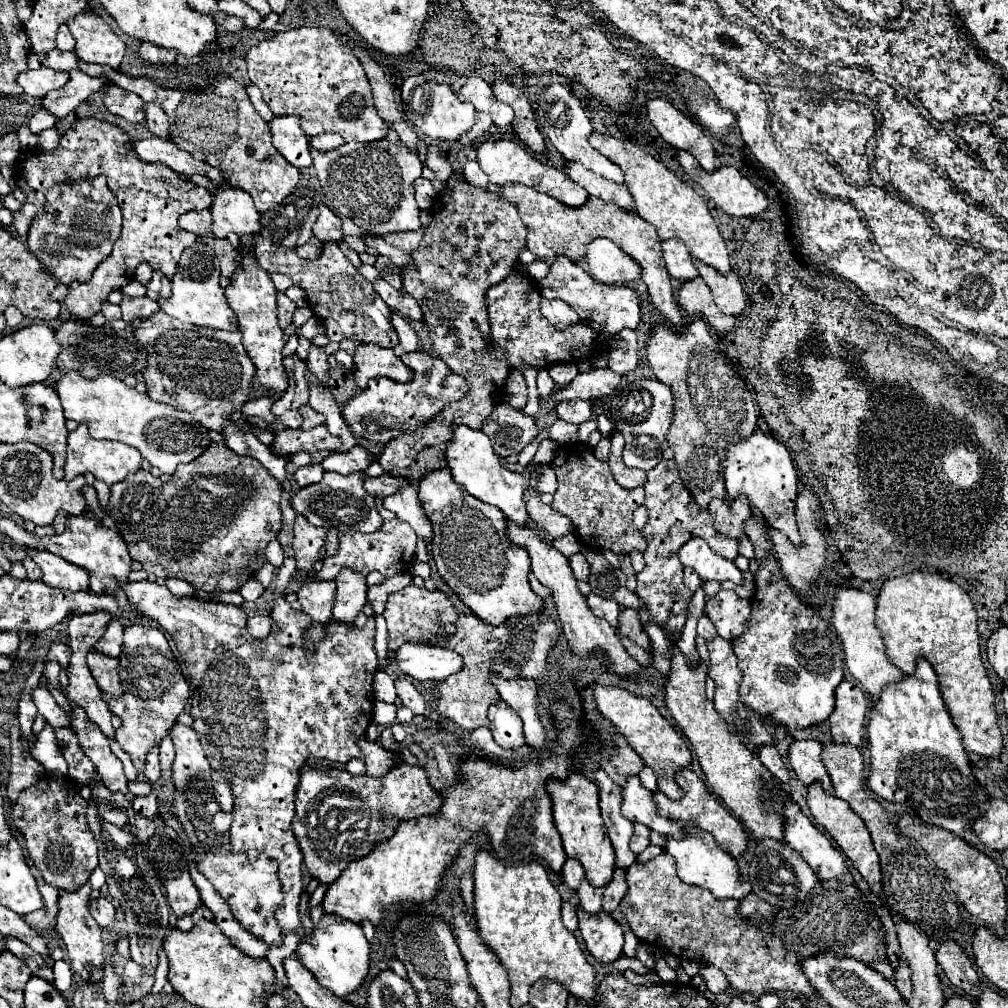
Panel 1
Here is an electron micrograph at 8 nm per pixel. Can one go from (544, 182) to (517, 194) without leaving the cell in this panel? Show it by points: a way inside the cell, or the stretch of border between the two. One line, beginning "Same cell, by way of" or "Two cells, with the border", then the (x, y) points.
Two cells, with the border (497, 189), (503, 188), (506, 184), (520, 183), (536, 189), (539, 193), (553, 197), (553, 199), (563, 203), (563, 205), (576, 207)

